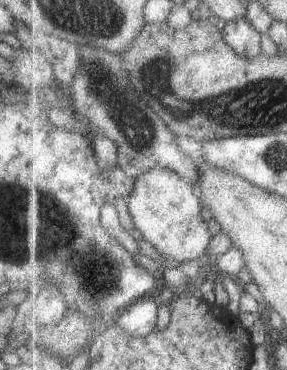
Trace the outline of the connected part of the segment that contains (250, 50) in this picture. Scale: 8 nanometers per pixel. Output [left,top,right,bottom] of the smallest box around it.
[224,18,265,59]

